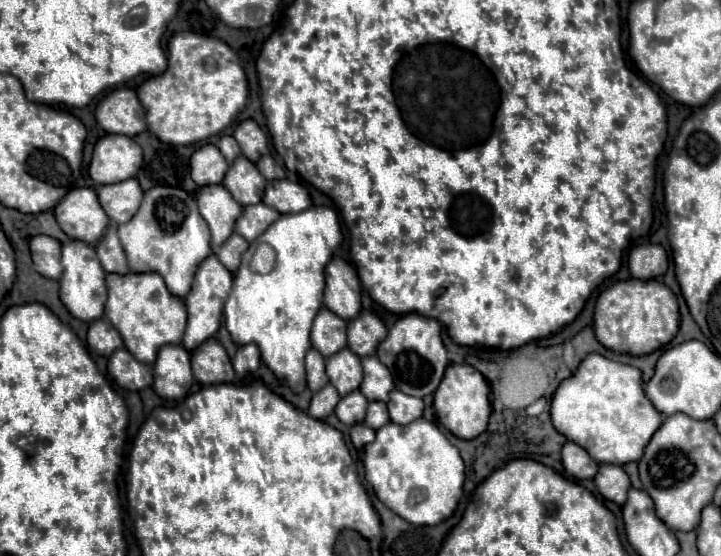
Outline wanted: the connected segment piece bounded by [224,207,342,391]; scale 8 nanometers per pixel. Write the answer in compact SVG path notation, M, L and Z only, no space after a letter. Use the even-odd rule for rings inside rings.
M308 207L306 211L300 213L286 213L280 215L278 221L274 221L244 253L240 269L234 275L234 285L232 291L226 299L224 305L224 317L226 317L226 327L234 339L236 345L246 345L246 343L256 343L262 353L262 361L278 375L284 377L286 383L294 391L302 391L306 387L306 371L304 371L304 355L310 349L310 327L312 321L322 307L322 293L324 293L324 267L328 265L334 249L342 241L342 231L340 231L340 221L334 209L330 207ZM256 243L268 243L276 251L276 267L266 273L254 273L248 263L252 249Z

